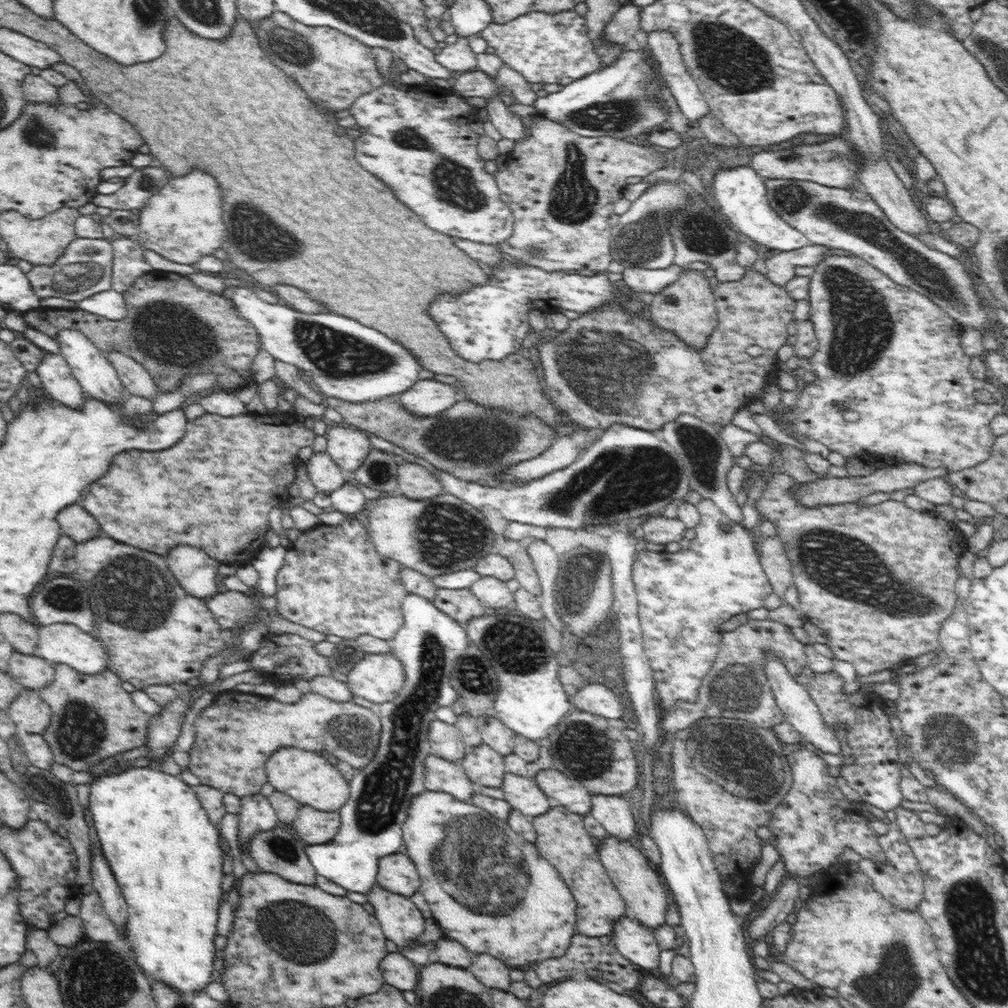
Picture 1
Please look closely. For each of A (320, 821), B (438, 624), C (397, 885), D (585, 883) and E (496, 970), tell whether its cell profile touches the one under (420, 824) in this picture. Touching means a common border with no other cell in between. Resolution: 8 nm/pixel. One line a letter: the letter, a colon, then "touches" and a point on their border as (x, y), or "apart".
A: apart
B: touches (406, 815)
C: touches (416, 870)
D: touches (563, 881)
E: touches (495, 958)

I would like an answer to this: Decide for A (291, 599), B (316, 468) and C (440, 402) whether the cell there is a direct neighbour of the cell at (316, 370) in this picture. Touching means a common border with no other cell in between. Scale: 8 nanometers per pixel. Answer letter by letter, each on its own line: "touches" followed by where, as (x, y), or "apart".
A: apart
B: apart
C: touches (408, 389)

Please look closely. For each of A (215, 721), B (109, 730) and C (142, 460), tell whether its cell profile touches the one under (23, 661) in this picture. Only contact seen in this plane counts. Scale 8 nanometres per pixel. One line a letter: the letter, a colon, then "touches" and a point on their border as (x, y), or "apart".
A: apart
B: touches (49, 681)
C: apart

